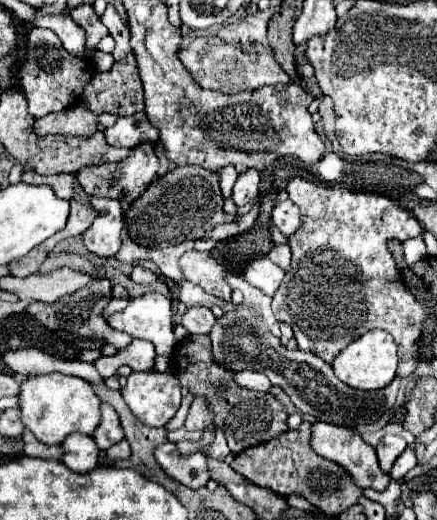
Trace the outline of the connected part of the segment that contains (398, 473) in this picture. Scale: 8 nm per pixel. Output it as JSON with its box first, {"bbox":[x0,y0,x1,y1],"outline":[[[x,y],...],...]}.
{"bbox":[389,447,417,479],"outline":[[[407,447],[407,449],[397,457],[397,461],[393,463],[393,469],[391,469],[389,477],[391,477],[391,479],[403,479],[415,465],[417,465],[415,453],[413,453],[411,447]]]}

